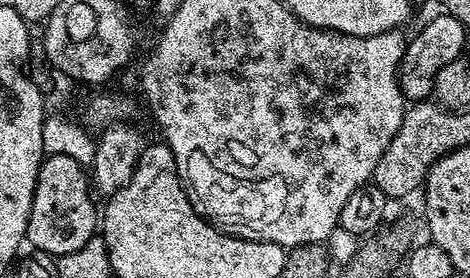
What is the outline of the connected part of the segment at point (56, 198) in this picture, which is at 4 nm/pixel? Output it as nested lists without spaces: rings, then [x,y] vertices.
[[[64,154],[47,155],[38,171],[32,210],[26,227],[29,247],[55,258],[72,254],[72,250],[80,250],[88,238],[95,236],[100,224],[100,216],[96,208],[94,212],[94,200],[90,194],[92,184],[83,165]]]

